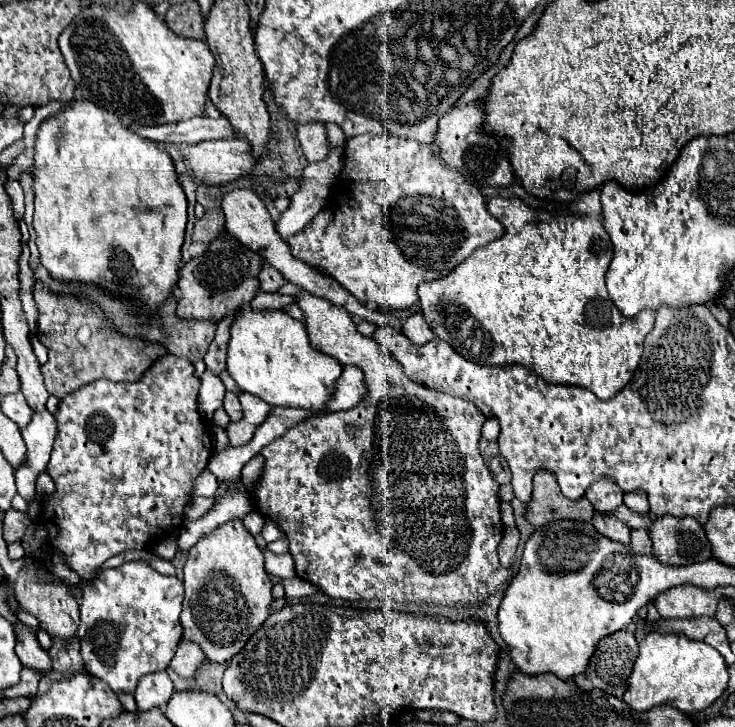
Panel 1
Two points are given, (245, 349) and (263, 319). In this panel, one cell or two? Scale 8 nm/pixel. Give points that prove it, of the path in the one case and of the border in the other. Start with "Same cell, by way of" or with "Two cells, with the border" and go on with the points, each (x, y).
Same cell, by way of (248, 335)

